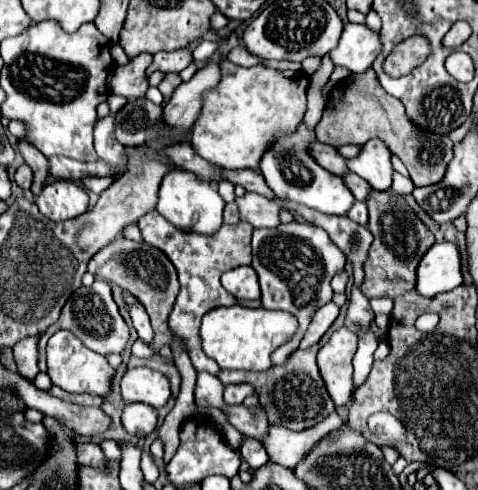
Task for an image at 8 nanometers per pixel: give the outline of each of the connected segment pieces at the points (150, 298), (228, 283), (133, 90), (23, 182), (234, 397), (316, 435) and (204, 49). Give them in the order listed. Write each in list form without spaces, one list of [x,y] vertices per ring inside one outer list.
[[[114,239],[110,241],[102,251],[98,251],[90,263],[88,263],[88,271],[94,277],[100,277],[104,281],[112,281],[118,287],[122,287],[124,291],[132,293],[138,301],[142,301],[142,305],[146,307],[150,321],[152,321],[152,329],[154,329],[154,343],[152,349],[158,353],[162,345],[170,345],[172,339],[176,339],[176,335],[168,329],[168,315],[172,311],[174,299],[180,291],[180,283],[178,283],[178,275],[174,271],[174,265],[170,263],[170,259],[158,251],[156,247],[150,247],[146,241],[128,241],[128,239]]]
[[[236,267],[222,275],[222,287],[232,293],[238,301],[252,301],[260,299],[260,287],[258,287],[258,275],[254,275],[252,267]]]
[[[142,53],[134,57],[128,65],[114,67],[108,77],[108,89],[112,95],[122,97],[144,97],[148,91],[146,67],[152,63],[152,55]]]
[[[28,165],[18,167],[16,173],[14,173],[14,181],[16,181],[18,187],[30,189],[30,185],[32,185],[32,171],[30,171],[30,167],[28,167]]]
[[[242,383],[242,385],[228,385],[226,391],[224,391],[224,399],[226,399],[226,403],[230,403],[230,405],[242,403],[248,395],[254,395],[254,387],[248,385],[248,383]]]
[[[334,411],[322,423],[318,423],[314,429],[306,429],[302,433],[292,433],[284,427],[270,425],[270,433],[264,439],[264,447],[270,455],[270,461],[292,469],[294,463],[302,461],[304,453],[310,451],[320,437],[328,435],[330,431],[340,427],[342,423],[344,423],[344,419],[340,417],[338,411]]]
[[[200,41],[194,47],[194,51],[192,51],[194,61],[208,61],[210,55],[212,55],[212,51],[216,51],[216,43],[214,41]]]

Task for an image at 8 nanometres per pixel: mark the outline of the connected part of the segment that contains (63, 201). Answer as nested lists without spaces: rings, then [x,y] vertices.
[[[54,179],[46,183],[42,193],[36,197],[36,205],[44,217],[52,221],[66,221],[88,209],[88,193],[72,181]]]

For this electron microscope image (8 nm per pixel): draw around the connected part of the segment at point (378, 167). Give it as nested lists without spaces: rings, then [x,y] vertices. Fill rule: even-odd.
[[[378,139],[366,141],[356,157],[346,159],[346,165],[350,167],[352,173],[366,179],[372,189],[386,191],[392,185],[394,169],[390,163],[390,149]]]

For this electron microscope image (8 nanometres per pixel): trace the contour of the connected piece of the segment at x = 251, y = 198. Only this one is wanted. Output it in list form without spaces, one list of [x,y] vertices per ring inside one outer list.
[[[246,193],[244,197],[236,197],[240,219],[248,221],[252,227],[276,227],[280,223],[278,211],[280,207],[258,193]]]

